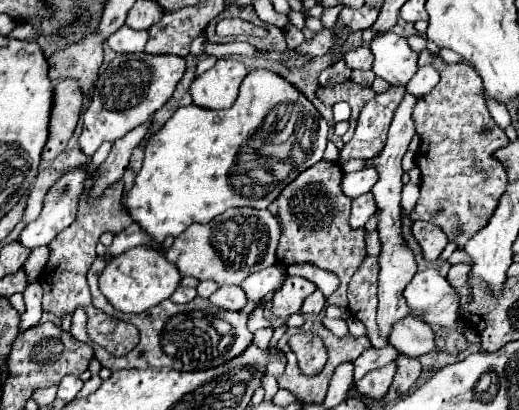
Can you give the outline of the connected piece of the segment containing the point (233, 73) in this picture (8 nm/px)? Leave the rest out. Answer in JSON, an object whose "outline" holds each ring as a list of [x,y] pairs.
{"outline":[[[222,58],[214,68],[196,76],[190,96],[196,106],[206,110],[230,108],[238,96],[238,88],[246,76],[246,66],[234,58]]]}

